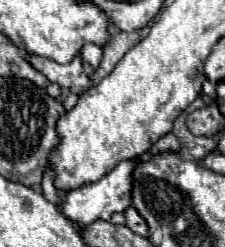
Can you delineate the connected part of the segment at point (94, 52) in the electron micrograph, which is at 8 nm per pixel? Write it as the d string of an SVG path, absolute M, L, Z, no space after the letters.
M88 42L88 44L82 46L80 56L82 56L84 62L92 64L94 68L98 68L98 64L100 64L100 60L102 60L102 48L96 46L96 44L92 44L92 42Z

